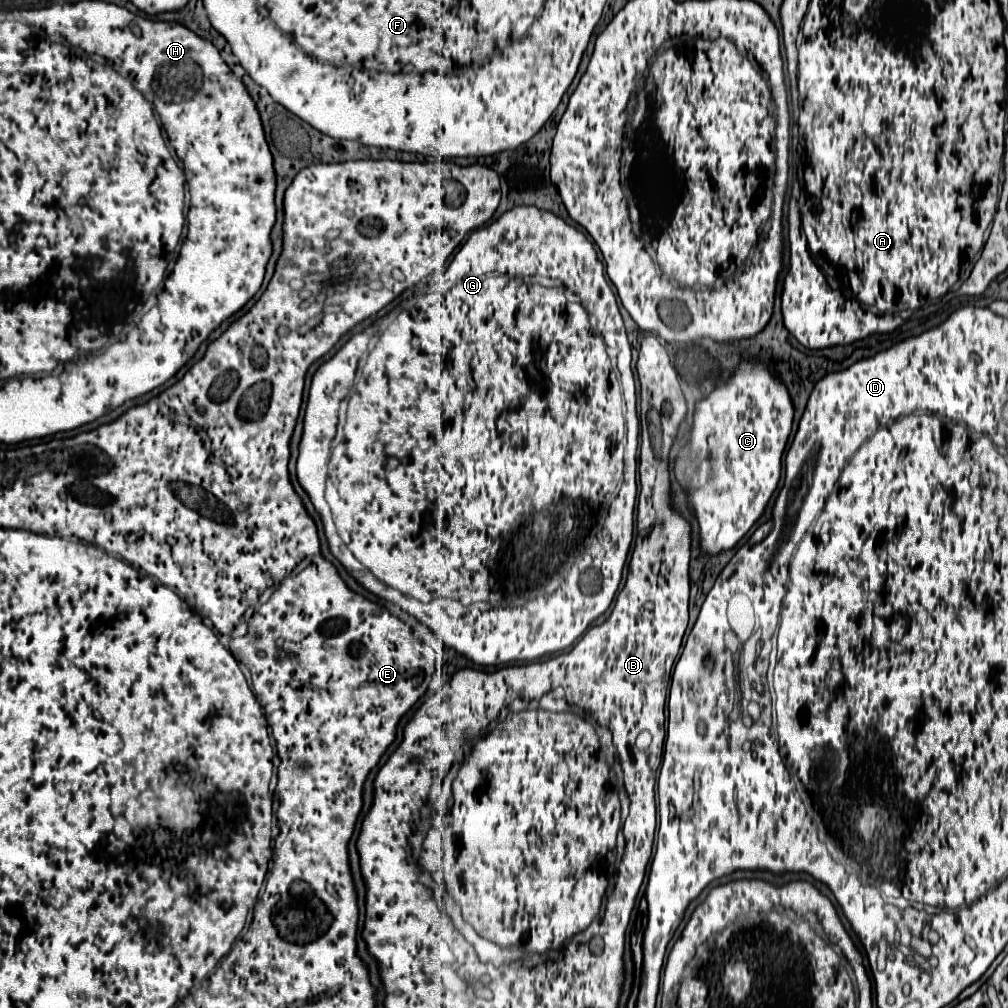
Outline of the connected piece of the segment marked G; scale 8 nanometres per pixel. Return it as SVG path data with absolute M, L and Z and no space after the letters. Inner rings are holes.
M514 206L492 224L474 230L468 236L466 244L462 244L462 248L454 256L452 264L448 266L441 286L425 287L424 296L424 290L421 288L416 285L412 298L402 301L387 315L376 319L364 332L354 334L314 374L304 416L304 434L300 442L298 480L322 516L324 532L330 542L330 552L366 590L384 600L400 604L416 620L428 624L450 648L468 656L480 666L534 662L554 652L570 648L590 628L590 624L608 610L620 586L622 568L630 550L630 542L633 541L634 512L638 498L636 477L640 432L636 408L636 382L630 366L630 343L627 333L624 332L624 322L616 304L616 296L604 276L604 266L598 260L594 244L556 214L540 210L536 206ZM532 276L558 280L560 286L544 288L540 284L530 282L528 278ZM566 288L578 296L576 302L570 302L566 298ZM616 344L620 344L620 350L616 352L616 358L620 362L616 364L620 382L616 378L616 372L612 370L612 360L608 354L608 346ZM339 424L344 425L346 440L344 434L336 432Z

